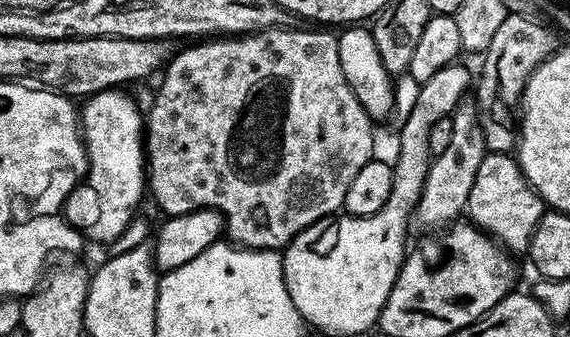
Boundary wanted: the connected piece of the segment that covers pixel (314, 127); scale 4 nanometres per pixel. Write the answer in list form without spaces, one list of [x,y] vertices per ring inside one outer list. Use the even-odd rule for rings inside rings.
[[[271,29],[268,31],[260,31],[251,33],[241,37],[218,37],[213,41],[198,41],[195,47],[186,47],[177,52],[166,64],[161,72],[162,84],[155,90],[152,95],[152,104],[148,109],[148,130],[144,135],[144,146],[148,152],[148,191],[154,194],[154,199],[158,202],[158,207],[163,211],[163,216],[183,215],[184,213],[192,213],[193,211],[219,211],[224,216],[224,235],[229,242],[240,247],[251,247],[254,251],[278,251],[284,249],[288,244],[296,238],[304,229],[308,229],[308,225],[312,225],[321,219],[328,219],[331,215],[343,210],[342,202],[348,193],[348,185],[352,185],[352,180],[356,177],[356,173],[360,173],[360,169],[364,169],[364,165],[375,158],[374,151],[374,127],[375,124],[368,117],[368,113],[364,109],[364,105],[360,105],[360,101],[356,101],[356,97],[352,93],[352,89],[348,85],[348,81],[344,77],[344,69],[340,69],[340,49],[338,48],[338,35],[330,32],[330,29],[314,29],[318,31],[298,31],[299,29]]]

